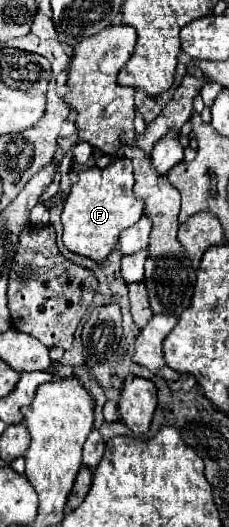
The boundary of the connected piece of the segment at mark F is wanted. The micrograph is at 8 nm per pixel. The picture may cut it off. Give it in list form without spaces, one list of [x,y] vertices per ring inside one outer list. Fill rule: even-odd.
[[[127,158],[113,160],[107,168],[87,168],[71,186],[61,214],[63,244],[81,256],[103,262],[115,248],[119,234],[143,216],[143,206],[133,198],[133,168]]]

